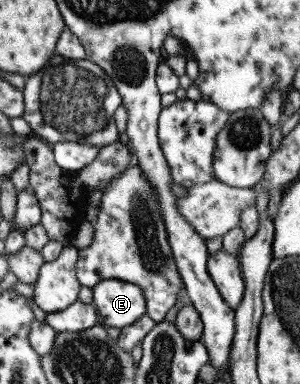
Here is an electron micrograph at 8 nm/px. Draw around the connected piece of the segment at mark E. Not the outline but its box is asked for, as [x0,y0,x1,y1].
[91,280,146,328]

